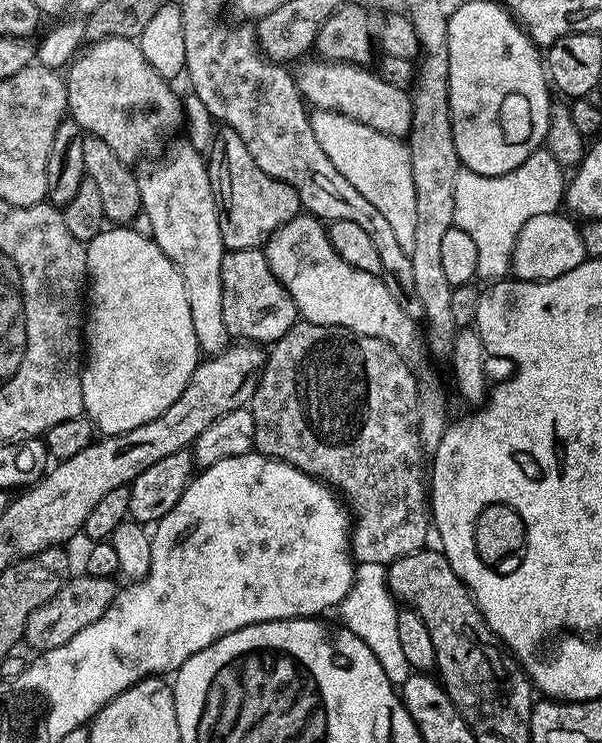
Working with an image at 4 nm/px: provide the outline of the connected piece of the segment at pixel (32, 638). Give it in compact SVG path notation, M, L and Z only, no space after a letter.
M73 575L67 584L60 587L58 594L54 594L54 598L50 598L45 604L38 606L38 610L34 610L24 627L23 643L29 644L30 647L36 648L37 653L41 653L54 650L54 646L62 646L62 642L70 642L70 638L78 634L78 630L86 630L86 626L98 622L98 618L106 614L118 591L116 582L115 579L106 577Z

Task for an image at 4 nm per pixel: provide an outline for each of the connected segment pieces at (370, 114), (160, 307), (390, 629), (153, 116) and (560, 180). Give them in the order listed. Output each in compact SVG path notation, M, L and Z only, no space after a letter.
M305 59L294 72L300 95L313 109L349 116L371 128L387 130L397 138L407 137L408 127L412 125L412 100L405 89L386 82L373 69L371 72L359 68L356 62L315 59Z
M108 226L86 244L88 272L96 272L96 304L86 304L86 314L92 317L92 368L82 368L80 373L82 402L88 419L104 436L123 436L170 410L202 359L182 274L151 235L134 229Z
M359 562L356 564L356 581L346 594L346 598L338 605L338 613L342 619L343 627L350 629L355 636L362 638L366 646L370 646L374 658L390 678L393 686L399 686L406 682L406 678L414 675L410 662L402 651L402 645L398 639L398 601L388 589L388 570L385 565L378 562Z
M108 36L105 40L91 41L72 63L67 65L66 83L68 112L71 119L76 120L78 126L82 126L87 135L102 138L102 142L106 142L106 146L110 146L110 150L114 150L114 154L118 154L118 158L122 158L122 162L130 166L151 157L153 155L151 152L165 143L164 136L171 137L173 135L171 132L179 124L181 127L184 120L184 105L181 97L179 95L176 97L176 92L172 89L173 85L164 80L162 74L158 74L158 70L150 66L150 62L146 62L136 40Z
M544 146L510 174L490 176L490 194L480 202L482 212L478 214L484 228L478 230L475 240L482 278L503 279L511 271L514 242L522 226L535 215L559 211L567 192L567 181L565 169Z

